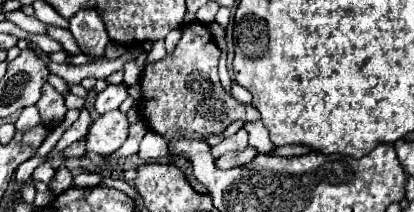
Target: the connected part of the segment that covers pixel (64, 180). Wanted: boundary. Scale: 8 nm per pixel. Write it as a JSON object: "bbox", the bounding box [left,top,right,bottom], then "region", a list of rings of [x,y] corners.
{"bbox":[48,164,72,194],"region":[[[60,164],[60,168],[56,170],[56,176],[52,178],[52,182],[48,184],[48,188],[50,188],[50,192],[52,194],[60,194],[60,192],[64,192],[66,188],[70,188],[72,186],[72,174],[70,174],[70,170],[64,166],[64,164]]]}

